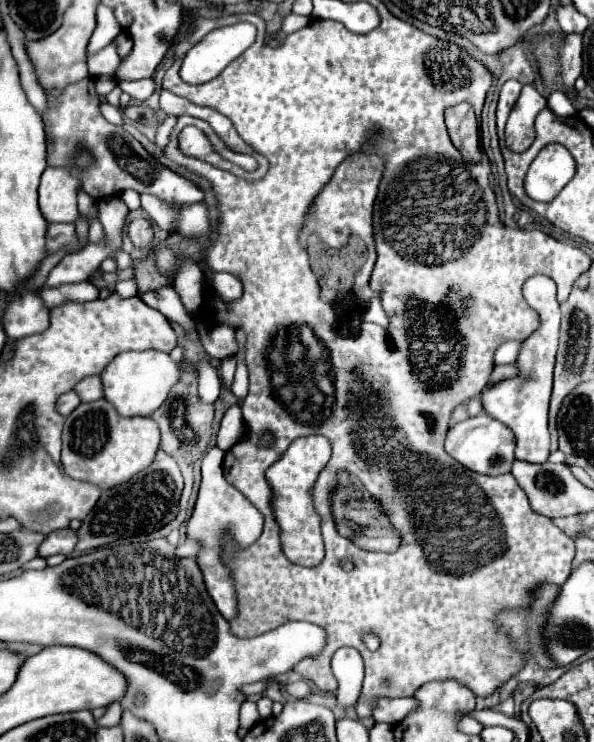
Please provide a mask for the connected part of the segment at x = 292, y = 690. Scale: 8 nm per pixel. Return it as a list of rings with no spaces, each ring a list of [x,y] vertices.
[[[299,681],[299,683],[291,683],[291,685],[283,685],[285,689],[287,689],[287,693],[289,695],[293,695],[295,699],[305,699],[305,697],[309,697],[313,691],[311,691],[311,687],[305,683],[305,681]]]

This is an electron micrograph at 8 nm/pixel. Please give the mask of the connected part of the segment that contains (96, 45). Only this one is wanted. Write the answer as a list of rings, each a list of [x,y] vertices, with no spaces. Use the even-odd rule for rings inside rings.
[[[99,5],[97,9],[97,27],[93,31],[93,37],[89,41],[89,47],[87,47],[87,55],[93,55],[97,51],[101,51],[103,47],[107,47],[123,29],[119,27],[113,11],[105,5]]]

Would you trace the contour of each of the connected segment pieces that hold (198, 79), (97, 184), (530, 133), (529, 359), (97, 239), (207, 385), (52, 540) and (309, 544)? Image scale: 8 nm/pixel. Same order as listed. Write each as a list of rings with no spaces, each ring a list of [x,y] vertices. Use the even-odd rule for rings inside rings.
[[[237,23],[211,31],[195,45],[181,67],[181,79],[187,83],[205,83],[217,77],[235,57],[239,57],[255,41],[255,27]]]
[[[83,79],[75,85],[65,87],[63,91],[47,93],[47,111],[43,113],[45,129],[47,129],[47,165],[63,165],[67,167],[73,163],[71,155],[75,155],[75,149],[79,145],[85,145],[93,153],[93,161],[89,169],[81,173],[83,191],[91,195],[93,199],[105,199],[123,193],[125,189],[133,189],[137,193],[153,193],[165,201],[171,203],[195,203],[203,201],[205,193],[183,175],[171,171],[149,155],[143,145],[129,135],[123,127],[111,125],[105,121],[105,117],[99,113],[99,95],[95,93],[95,81]]]
[[[531,85],[523,87],[505,126],[505,143],[511,151],[521,153],[531,147],[535,141],[535,117],[545,103],[545,97],[539,95]]]
[[[543,275],[531,277],[523,285],[523,295],[525,295],[525,301],[539,313],[541,327],[535,331],[535,335],[523,341],[523,349],[517,359],[519,375],[489,387],[481,395],[481,399],[483,399],[483,407],[487,415],[505,423],[509,429],[513,429],[515,439],[517,439],[515,459],[529,461],[529,463],[545,463],[549,457],[547,413],[549,413],[549,397],[551,397],[551,387],[553,387],[555,353],[559,345],[561,311],[559,301],[555,297],[555,283]]]
[[[99,219],[89,221],[89,241],[91,243],[103,243],[105,241],[105,231],[103,231],[103,225],[99,223]]]
[[[201,361],[197,371],[199,371],[199,397],[205,403],[215,403],[215,399],[219,397],[219,387],[221,387],[215,367],[209,361]]]
[[[59,529],[53,531],[45,537],[45,541],[39,547],[39,557],[49,557],[49,555],[71,555],[77,543],[77,533],[71,529]]]
[[[311,435],[295,439],[289,449],[281,455],[275,465],[265,473],[265,479],[273,491],[273,515],[279,525],[281,549],[289,561],[305,567],[315,567],[323,559],[323,539],[321,539],[321,517],[313,503],[313,485],[323,467],[331,459],[331,443],[327,437]]]

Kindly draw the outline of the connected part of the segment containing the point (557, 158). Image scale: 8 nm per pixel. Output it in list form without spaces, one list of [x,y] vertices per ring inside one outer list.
[[[545,145],[531,163],[525,177],[525,191],[535,201],[553,201],[555,195],[573,179],[575,161],[571,153],[559,145]]]

